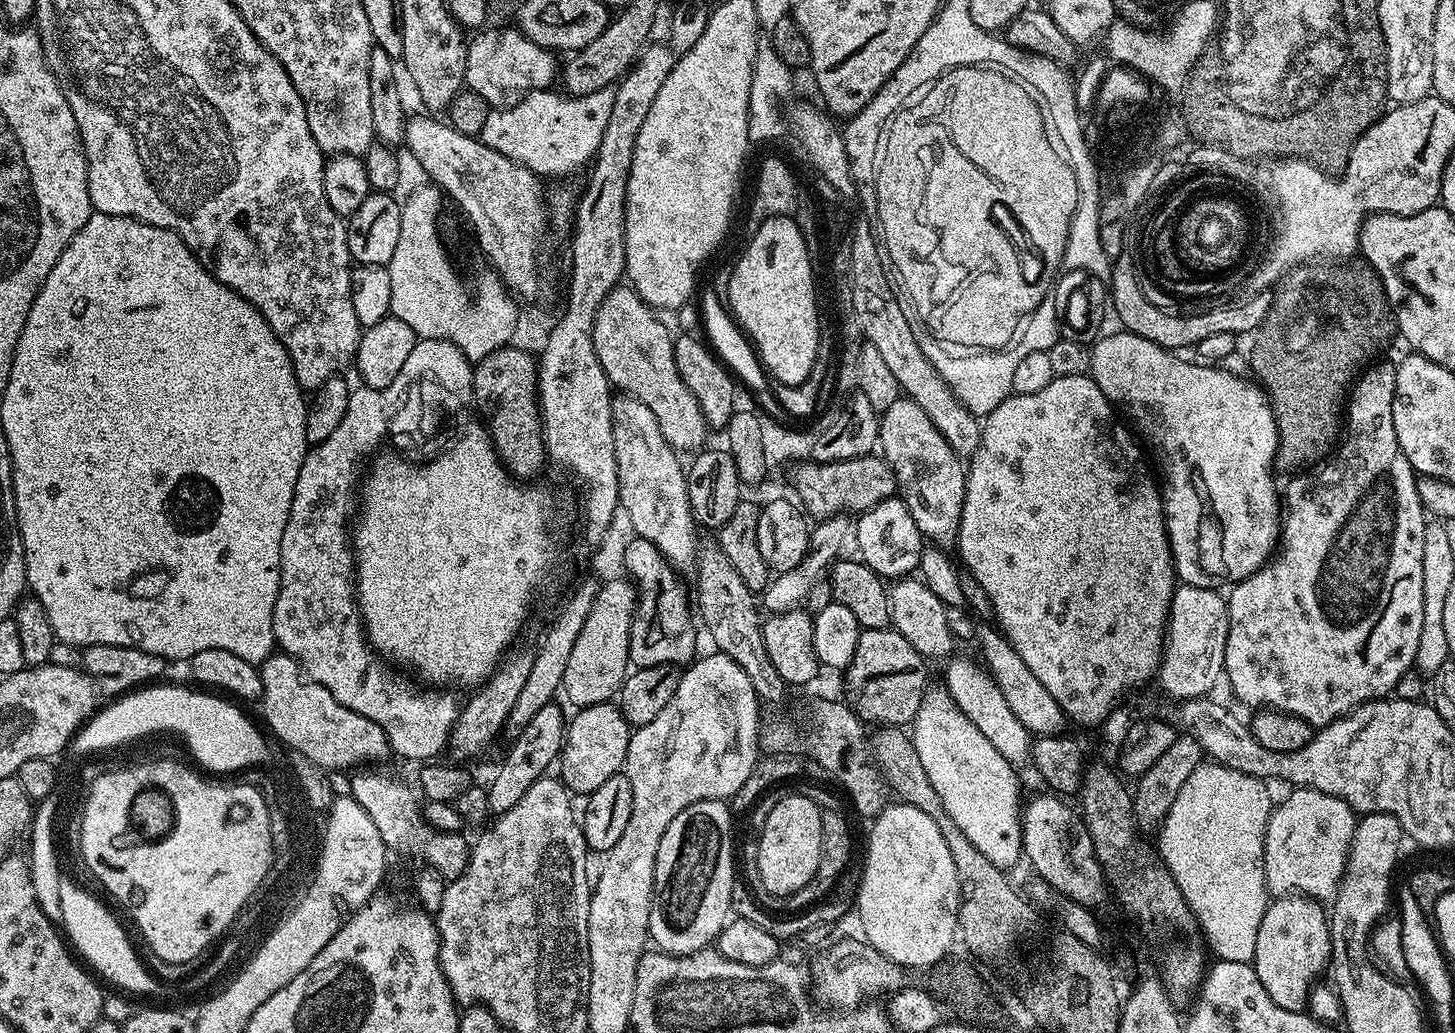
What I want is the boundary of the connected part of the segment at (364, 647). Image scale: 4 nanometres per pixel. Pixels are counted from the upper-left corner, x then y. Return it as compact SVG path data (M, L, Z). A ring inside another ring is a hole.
M365 386L353 387L348 393L348 405L346 406L346 415L342 417L342 422L338 422L337 428L330 434L330 438L326 438L326 442L314 444L304 453L304 461L302 462L302 470L298 470L298 482L294 486L294 498L290 502L290 514L286 522L286 530L282 534L282 546L280 547L280 589L278 590L278 598L274 606L274 638L278 645L279 651L285 656L293 656L299 662L301 668L304 669L307 679L314 684L326 686L326 690L330 690L330 694L334 694L334 698L338 702L342 702L342 706L346 706L350 710L354 710L358 714L362 714L362 718L370 718L370 722L374 722L378 726L382 726L382 730L388 736L388 746L393 753L396 752L400 756L405 756L408 760L428 760L431 756L436 756L440 751L445 751L448 743L449 732L452 724L455 722L458 713L458 704L452 700L447 700L444 696L434 696L428 694L423 696L420 692L415 692L404 681L394 676L383 663L368 664L369 645L366 643L366 633L362 627L362 617L358 607L358 601L354 595L354 584L350 577L354 572L354 556L350 551L350 532L349 527L350 516L348 520L348 507L354 504L354 488L352 492L352 464L356 464L360 460L363 452L368 452L383 436L389 435L388 417L382 412L382 402L378 389L372 389Z

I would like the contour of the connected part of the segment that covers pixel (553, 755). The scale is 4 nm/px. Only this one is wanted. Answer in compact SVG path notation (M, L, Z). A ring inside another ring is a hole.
M552 701L542 706L513 741L510 754L505 758L492 784L487 787L491 813L500 815L512 809L522 795L526 794L526 790L540 780L559 759L563 751L564 733L567 731L567 719L558 705L559 703Z

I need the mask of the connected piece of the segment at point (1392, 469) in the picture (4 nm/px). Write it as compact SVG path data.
M1376 362L1365 368L1350 393L1346 404L1346 428L1347 431L1348 428L1352 431L1352 437L1341 446L1340 456L1333 455L1319 470L1297 474L1287 481L1288 489L1285 492L1283 489L1282 492L1286 515L1282 520L1282 547L1279 552L1253 576L1235 581L1231 585L1232 593L1227 593L1226 596L1228 633L1223 675L1226 680L1228 676L1228 684L1232 687L1233 694L1244 704L1260 704L1256 706L1267 706L1277 712L1289 712L1313 726L1330 724L1367 700L1387 697L1391 693L1388 691L1407 674L1408 667L1411 669L1415 665L1418 638L1422 636L1422 534L1426 513L1419 500L1417 473L1413 472L1406 454L1402 454L1398 446L1398 434L1394 434L1392 403L1396 389L1396 364L1380 363Z

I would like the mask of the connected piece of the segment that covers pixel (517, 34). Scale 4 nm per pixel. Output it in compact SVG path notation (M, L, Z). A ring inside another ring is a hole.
M480 30L467 41L465 85L487 100L493 109L507 108L518 100L517 94L531 89L547 89L558 76L556 60L551 51L536 45L519 30L512 32L488 32ZM512 92L518 92L516 95Z

